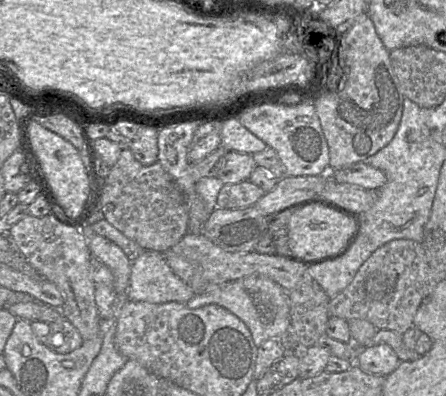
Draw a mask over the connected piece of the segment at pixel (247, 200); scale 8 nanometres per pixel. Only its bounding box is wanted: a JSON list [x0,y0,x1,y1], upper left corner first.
[216,180,264,210]

